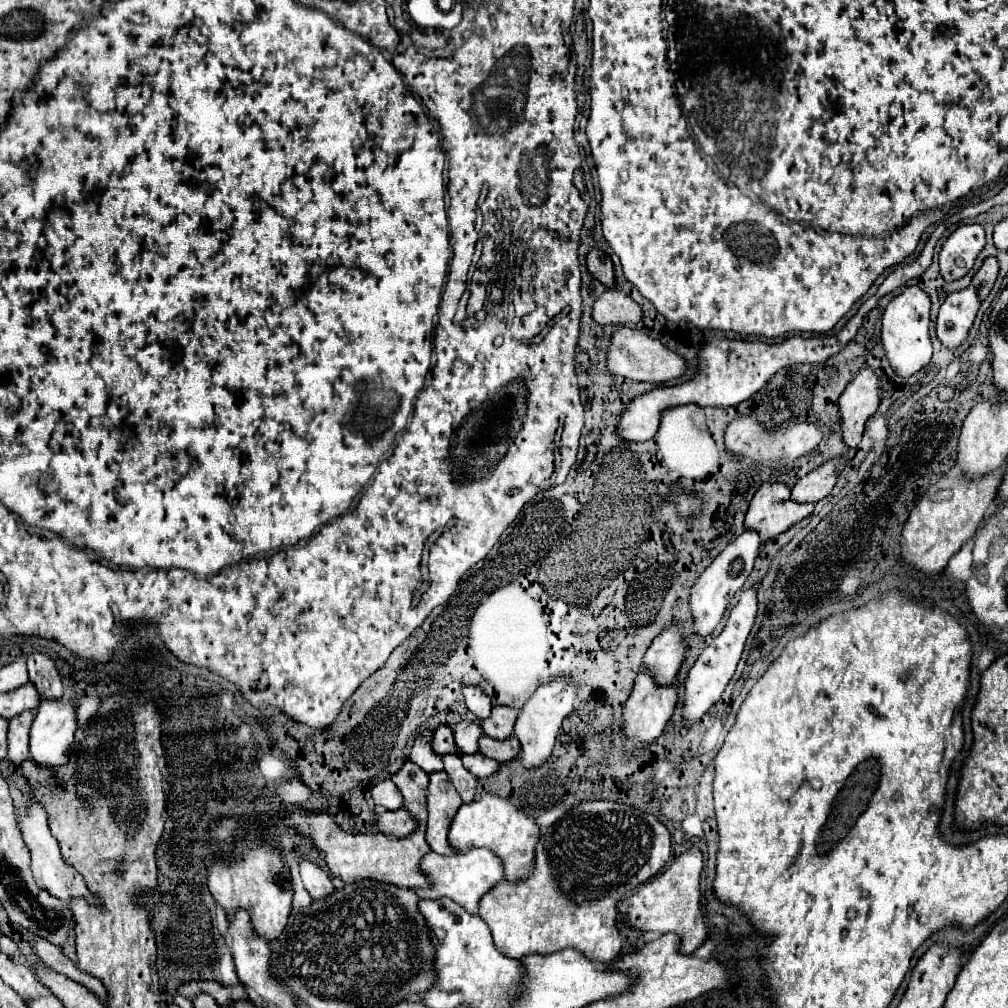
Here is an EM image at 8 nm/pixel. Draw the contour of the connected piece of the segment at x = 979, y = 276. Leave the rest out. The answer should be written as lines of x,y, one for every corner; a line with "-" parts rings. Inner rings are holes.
987,257
981,265
981,269
973,275
973,285
979,289
979,295
981,299
985,299
997,279
997,273
999,273
999,261
997,257

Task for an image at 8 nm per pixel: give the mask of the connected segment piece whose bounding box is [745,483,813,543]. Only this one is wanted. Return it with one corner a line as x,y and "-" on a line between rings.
763,483
749,503
745,527
755,529
765,543
811,515
813,503
791,501
787,483

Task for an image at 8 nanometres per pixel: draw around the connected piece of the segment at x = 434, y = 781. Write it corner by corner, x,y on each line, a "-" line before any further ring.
445,771
429,775
431,783
427,789
427,809
429,809
429,821
427,821
427,843
433,851
441,855
453,855
457,853
449,845
449,827
451,821
461,807
461,797
453,789
449,777

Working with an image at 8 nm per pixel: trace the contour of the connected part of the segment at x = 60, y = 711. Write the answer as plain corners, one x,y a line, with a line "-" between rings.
41,701
31,725
31,759
41,765
63,765
71,757
77,715
71,701

